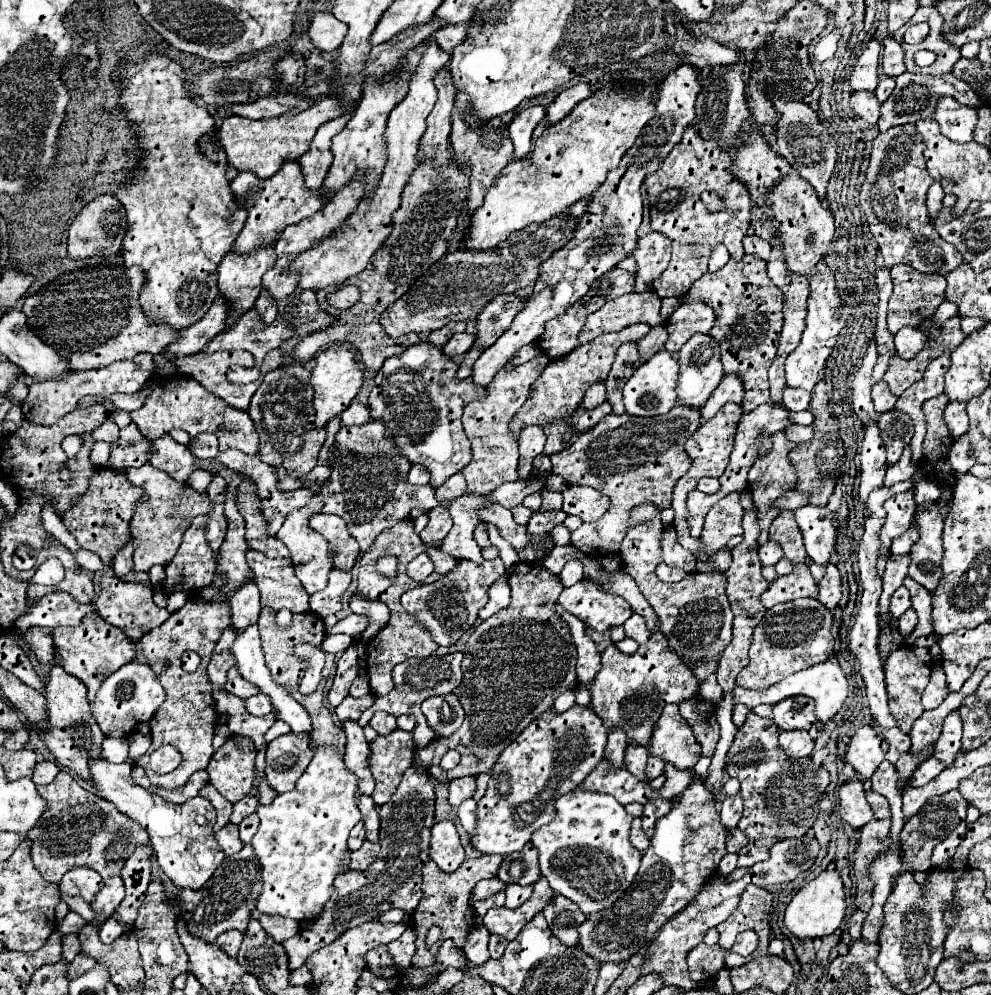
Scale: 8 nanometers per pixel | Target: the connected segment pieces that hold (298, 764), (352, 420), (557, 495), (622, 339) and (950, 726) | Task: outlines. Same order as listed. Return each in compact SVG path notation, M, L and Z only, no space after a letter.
M288 733L268 743L266 781L276 793L292 791L298 777L312 759L310 737L306 733Z
M352 403L342 415L342 427L350 427L350 425L364 425L366 421L370 421L370 413L368 413L368 407L366 405L360 405L360 403Z
M542 489L542 511L560 509L560 507L562 507L562 493L560 491L550 491L550 489Z
M634 323L634 325L624 327L622 331L604 333L600 337L592 339L590 343L576 347L568 357L560 357L556 361L550 361L548 367L540 373L540 377L532 383L528 401L524 403L520 413L516 413L516 417L512 419L512 431L516 435L520 435L520 429L526 425L546 425L554 419L560 419L560 417L566 417L568 413L572 413L578 407L578 403L582 401L584 391L592 383L604 381L608 377L608 371L610 371L610 365L614 363L618 347L622 343L636 343L648 331L650 331L650 327L646 323Z
M954 711L952 715L948 715L944 719L944 731L934 747L934 755L944 765L944 769L952 767L952 763L960 751L960 737L962 737L962 721L960 721L958 713Z

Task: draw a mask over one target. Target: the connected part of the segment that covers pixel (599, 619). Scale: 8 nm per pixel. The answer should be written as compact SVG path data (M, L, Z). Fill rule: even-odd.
M582 579L580 583L566 587L560 593L558 603L598 633L624 625L624 621L632 615L632 607L624 597L602 591L590 579Z

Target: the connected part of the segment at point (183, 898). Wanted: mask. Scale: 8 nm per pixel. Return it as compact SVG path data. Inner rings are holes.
M246 843L244 849L232 857L226 857L222 865L212 875L212 881L204 885L200 891L182 889L180 891L180 915L188 927L188 933L214 943L216 937L228 929L238 929L244 933L248 925L248 917L256 905L256 897L260 895L260 865L256 865L256 857L252 853L252 845Z

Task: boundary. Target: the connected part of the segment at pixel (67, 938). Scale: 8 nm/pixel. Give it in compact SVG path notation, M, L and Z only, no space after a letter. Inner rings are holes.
M64 935L62 937L62 959L70 963L78 953L80 953L78 937L76 935Z

